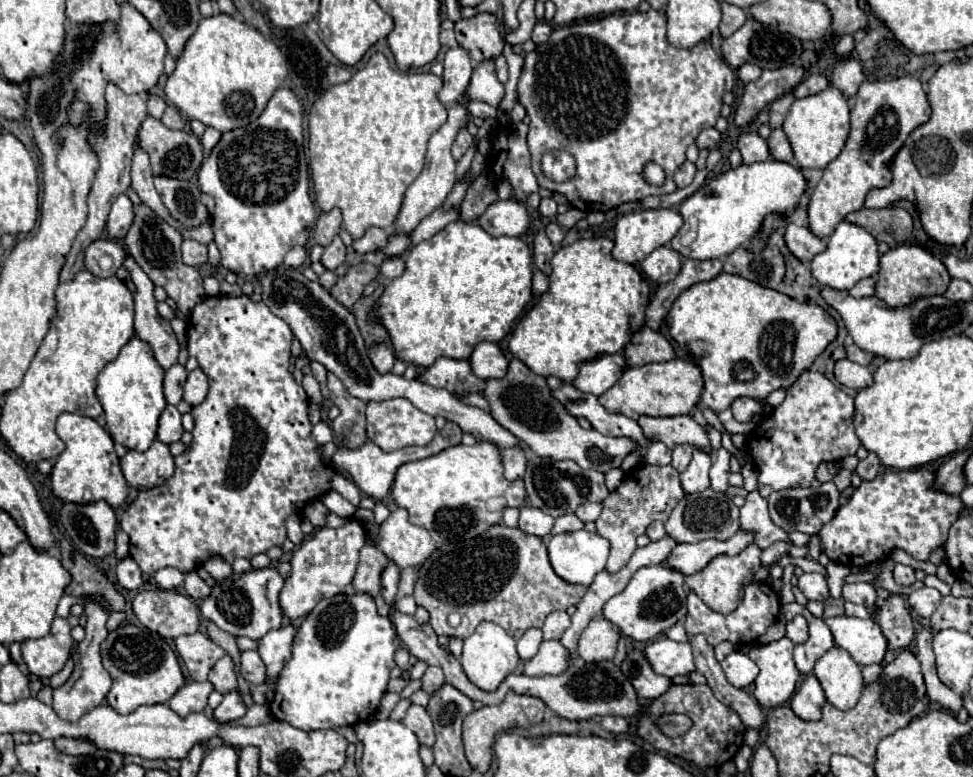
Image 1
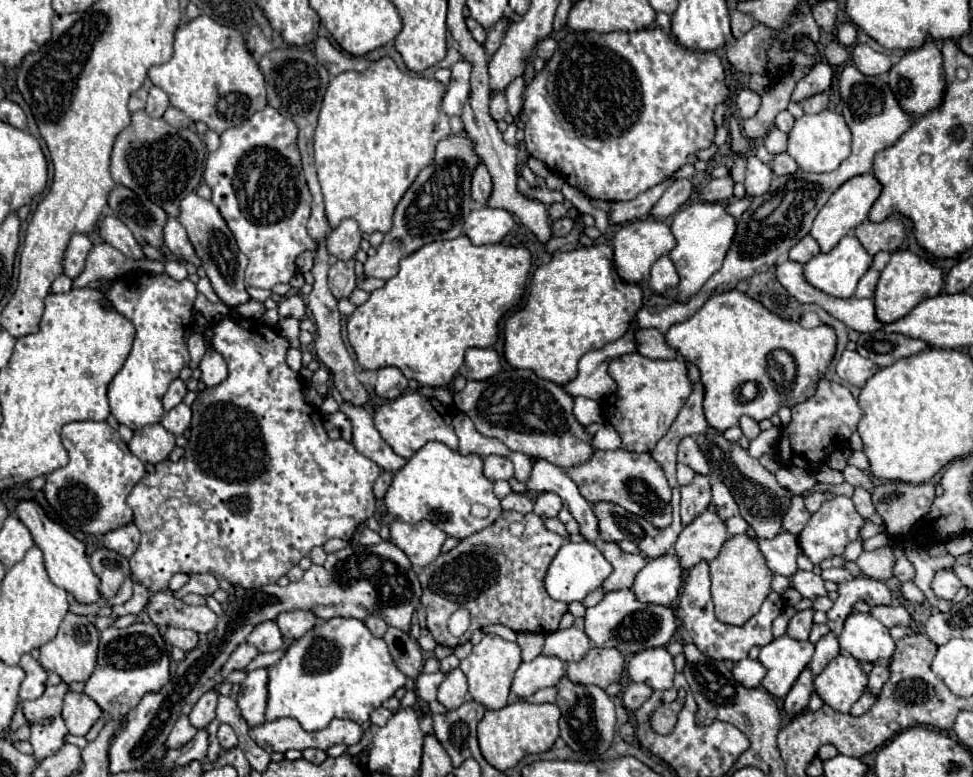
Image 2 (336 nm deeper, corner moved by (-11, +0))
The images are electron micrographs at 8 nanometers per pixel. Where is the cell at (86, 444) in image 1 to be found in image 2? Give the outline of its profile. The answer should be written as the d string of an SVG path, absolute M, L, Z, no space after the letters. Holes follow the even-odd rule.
M69 422L61 430L61 442L69 454L69 464L51 472L43 486L45 498L57 516L71 530L95 536L133 522L133 512L125 498L143 478L145 464L131 454L117 430L107 422Z

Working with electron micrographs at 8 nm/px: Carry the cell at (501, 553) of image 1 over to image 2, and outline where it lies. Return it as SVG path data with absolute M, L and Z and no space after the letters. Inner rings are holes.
M503 512L491 526L461 540L461 544L455 550L445 554L445 566L449 566L451 572L457 570L459 574L449 578L457 580L445 580L435 584L433 564L425 566L419 572L419 582L423 586L423 608L427 612L427 628L433 634L435 642L441 646L455 648L457 644L467 642L475 630L489 624L503 624L515 632L555 632L561 616L567 612L567 604L551 600L541 580L563 542L565 538L557 536L555 532L549 532L537 514ZM513 522L523 524L525 530L521 536L513 536L509 532L509 526ZM457 608L467 608L471 612L471 626L459 638L451 636L447 630L447 620Z

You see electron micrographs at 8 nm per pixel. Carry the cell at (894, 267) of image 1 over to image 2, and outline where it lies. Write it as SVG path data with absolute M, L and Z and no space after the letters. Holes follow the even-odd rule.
M897 250L891 254L889 264L881 272L877 290L875 290L875 316L883 324L891 324L903 316L907 316L919 302L939 296L943 292L943 272L929 264L927 260L919 258L909 250Z

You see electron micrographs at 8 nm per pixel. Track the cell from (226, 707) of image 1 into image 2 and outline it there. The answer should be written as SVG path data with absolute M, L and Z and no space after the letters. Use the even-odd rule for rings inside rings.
M221 724L221 726L219 726L217 740L219 740L219 744L221 744L223 750L233 750L233 748L237 746L237 736L235 736L233 728L229 728L227 724Z

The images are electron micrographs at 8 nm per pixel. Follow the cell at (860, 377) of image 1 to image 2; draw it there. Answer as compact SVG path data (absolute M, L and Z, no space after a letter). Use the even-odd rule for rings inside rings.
M845 350L843 356L841 356L841 360L837 362L837 376L843 382L853 384L853 386L859 386L859 388L877 370L879 370L877 364L873 364L871 360L863 358L863 356L859 356L857 352L851 352L851 350Z

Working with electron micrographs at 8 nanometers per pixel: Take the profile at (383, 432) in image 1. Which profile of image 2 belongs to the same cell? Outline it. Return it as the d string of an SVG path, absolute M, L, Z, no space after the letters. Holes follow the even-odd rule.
M405 392L397 400L391 400L381 408L377 408L375 426L383 436L383 440L393 448L393 452L403 458L411 458L423 444L431 440L443 442L451 450L457 450L457 436L447 414L443 414L443 410L439 408L439 404L435 404L435 400L425 398L419 392Z

